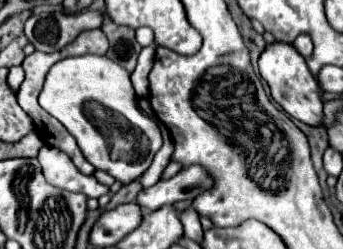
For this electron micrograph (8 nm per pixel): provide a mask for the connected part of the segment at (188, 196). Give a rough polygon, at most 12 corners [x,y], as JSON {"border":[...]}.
{"border":[[200,166],[144,188],[136,202],[158,210],[180,200],[194,200],[214,180]]}

